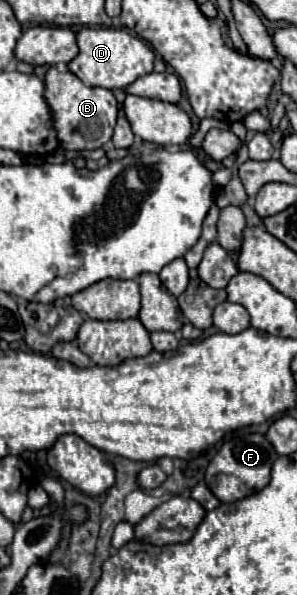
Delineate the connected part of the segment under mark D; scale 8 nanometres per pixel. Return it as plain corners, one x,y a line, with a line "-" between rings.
113,27
82,28
76,34
76,42
80,52
68,64
68,68
88,86
100,86
108,90
128,88
134,80
154,70
152,48
148,48
144,40
140,40
138,36
132,36
128,30

